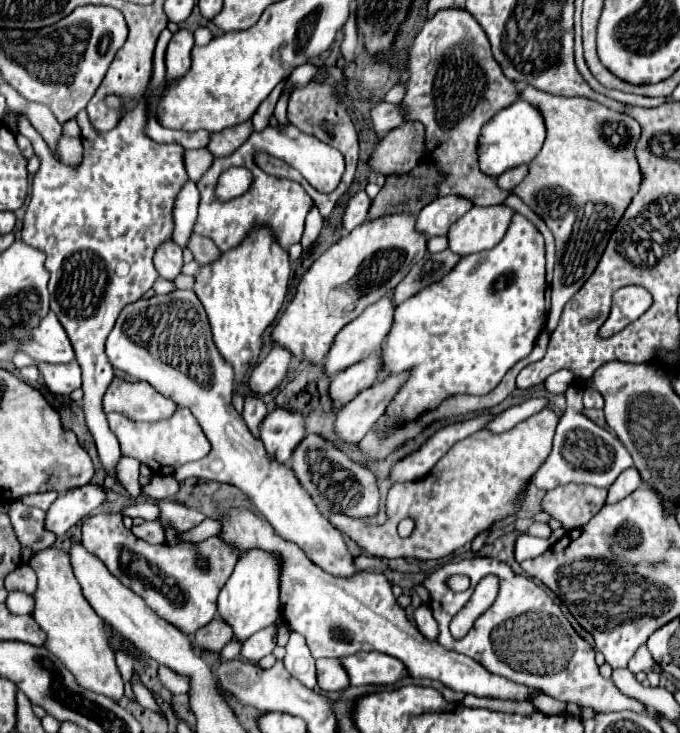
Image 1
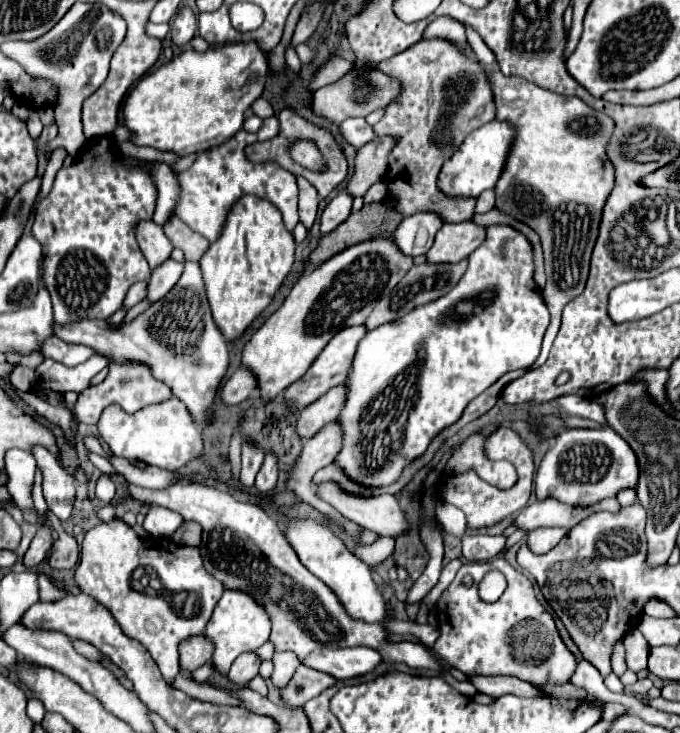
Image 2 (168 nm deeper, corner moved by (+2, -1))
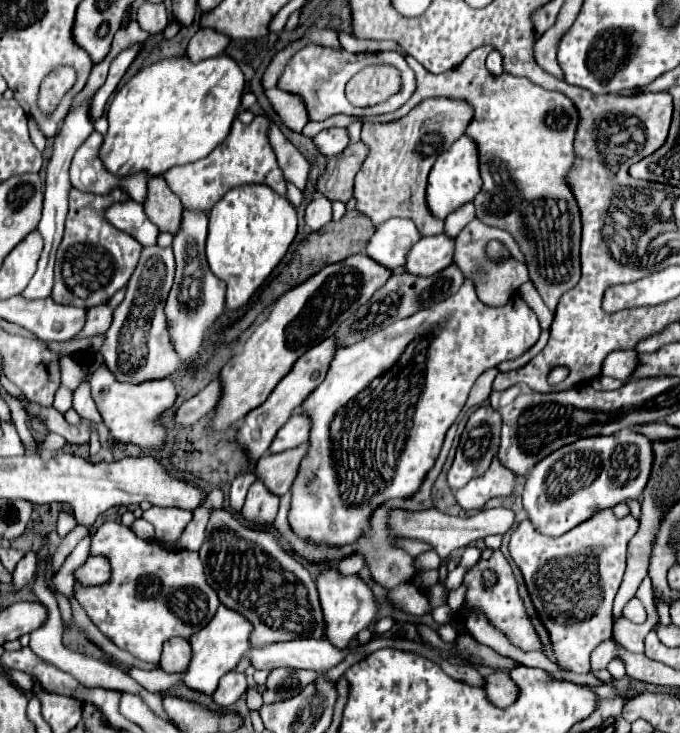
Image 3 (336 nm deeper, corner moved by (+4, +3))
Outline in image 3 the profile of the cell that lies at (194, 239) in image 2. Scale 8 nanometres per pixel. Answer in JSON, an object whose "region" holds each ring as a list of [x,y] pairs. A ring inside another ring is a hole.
{"region":[[[163,177],[147,179],[147,197],[143,209],[159,231],[177,233],[177,225],[181,223],[181,207],[181,199],[165,185]]]}

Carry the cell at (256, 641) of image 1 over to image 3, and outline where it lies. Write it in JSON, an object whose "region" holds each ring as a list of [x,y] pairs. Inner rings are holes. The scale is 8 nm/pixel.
{"region":[[[229,671],[221,681],[219,681],[219,687],[217,691],[213,693],[213,701],[221,707],[221,709],[227,709],[231,707],[247,689],[247,681],[245,681],[245,675],[243,673],[235,673],[235,671]]]}

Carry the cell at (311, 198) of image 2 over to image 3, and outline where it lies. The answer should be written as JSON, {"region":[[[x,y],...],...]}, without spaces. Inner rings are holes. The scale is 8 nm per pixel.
{"region":[[[275,123],[269,125],[267,137],[269,137],[269,145],[273,147],[273,151],[277,155],[277,163],[279,163],[279,169],[283,171],[285,179],[289,179],[291,183],[295,183],[303,191],[305,183],[307,183],[307,175],[309,175],[309,163],[307,163],[307,159],[279,131],[279,127]]]}

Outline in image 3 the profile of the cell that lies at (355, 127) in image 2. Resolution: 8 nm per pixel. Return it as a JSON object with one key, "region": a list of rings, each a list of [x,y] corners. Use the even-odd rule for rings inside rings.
{"region":[[[333,127],[333,129],[325,129],[325,131],[317,133],[313,137],[313,143],[321,155],[333,157],[349,145],[349,137],[347,137],[347,131],[343,127]]]}

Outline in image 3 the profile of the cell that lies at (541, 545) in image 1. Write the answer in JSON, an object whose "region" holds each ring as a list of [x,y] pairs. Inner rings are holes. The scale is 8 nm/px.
{"region":[[[631,431],[629,435],[617,433],[609,437],[585,437],[573,445],[565,445],[565,449],[551,453],[549,457],[545,457],[545,461],[535,465],[523,489],[523,507],[529,513],[529,519],[539,533],[559,537],[577,527],[579,523],[591,519],[601,509],[609,509],[615,507],[617,503],[627,503],[631,499],[641,501],[643,489],[651,475],[651,467],[653,467],[653,445],[639,431]]]}

